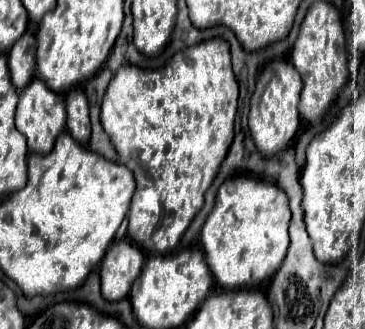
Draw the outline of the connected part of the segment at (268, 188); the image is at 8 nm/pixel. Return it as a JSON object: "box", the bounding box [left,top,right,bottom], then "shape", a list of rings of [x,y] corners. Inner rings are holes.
{"box":[201,175,291,289],"shape":[[[237,175],[227,179],[215,197],[215,207],[201,229],[207,265],[223,289],[255,289],[271,279],[289,247],[291,211],[287,195],[275,183]]]}

